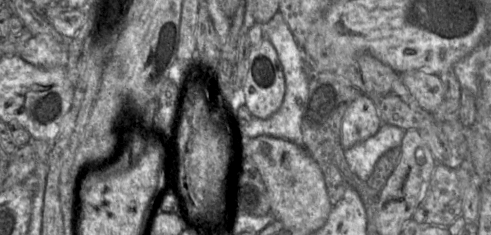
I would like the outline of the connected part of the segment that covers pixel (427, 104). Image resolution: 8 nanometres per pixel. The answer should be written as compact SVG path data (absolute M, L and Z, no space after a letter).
M420 70L401 73L401 79L418 105L433 113L445 100L444 86L439 75Z

